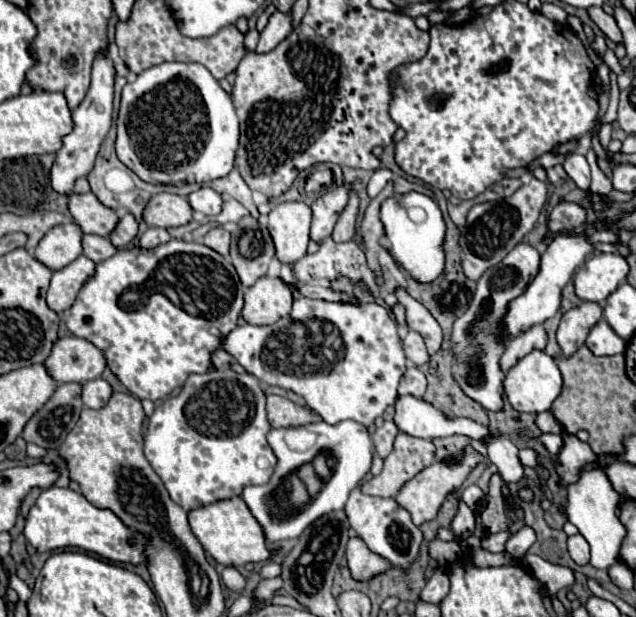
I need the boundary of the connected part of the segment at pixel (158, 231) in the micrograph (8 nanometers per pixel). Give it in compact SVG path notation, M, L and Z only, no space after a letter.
M147 228L147 230L139 236L139 244L141 244L143 248L155 248L155 246L167 242L167 240L171 240L171 236L169 236L169 232L167 232L165 228Z

